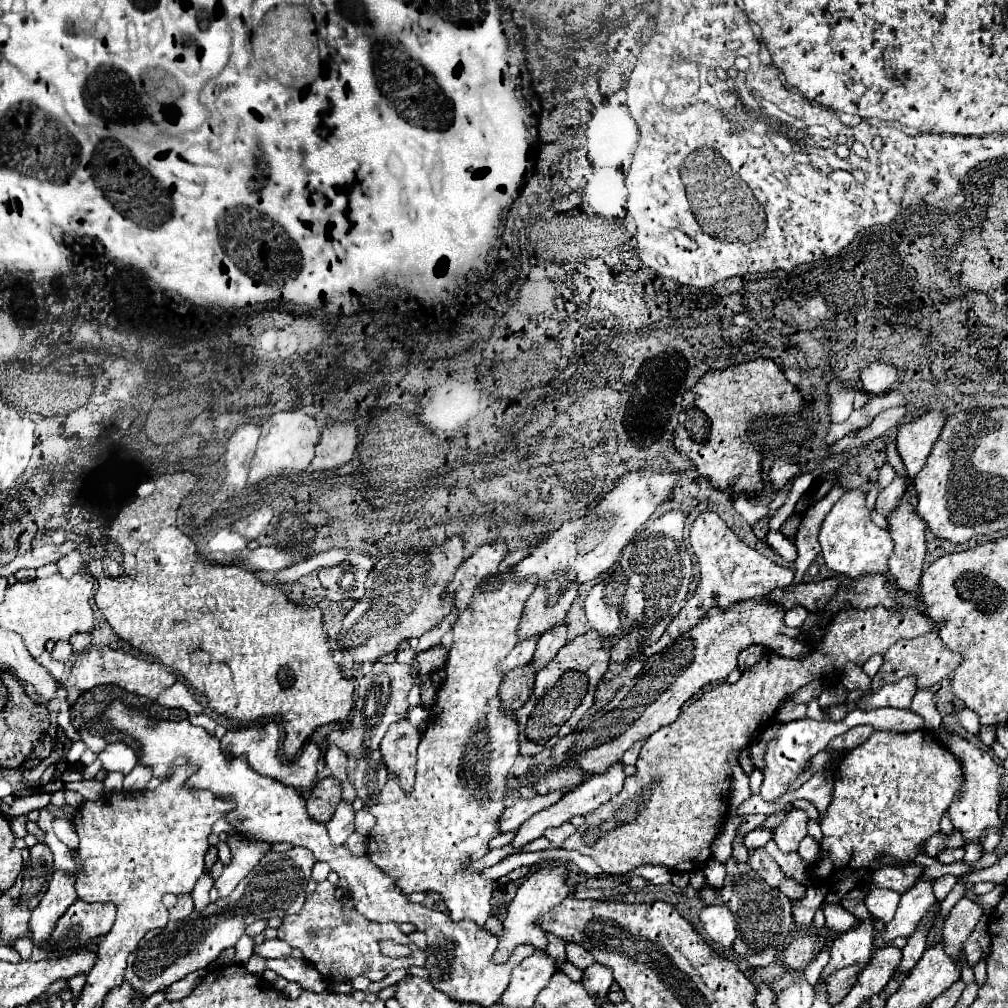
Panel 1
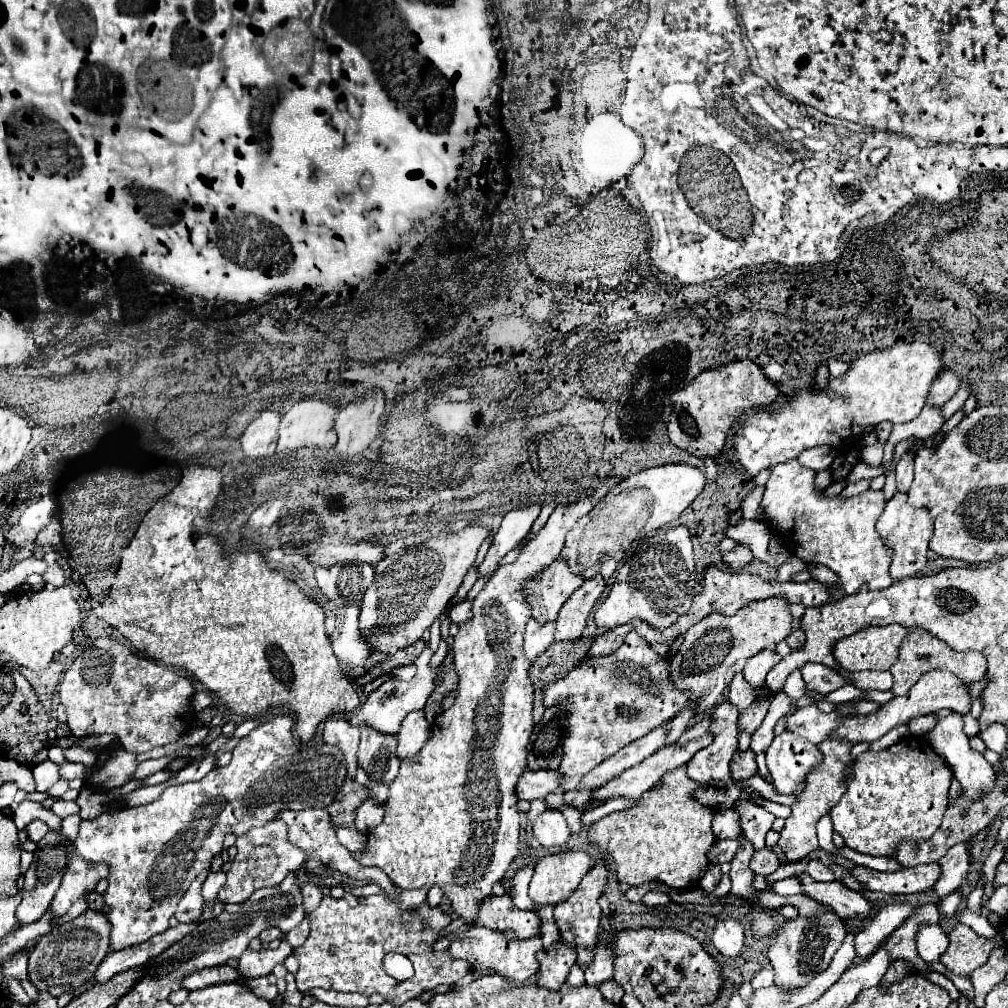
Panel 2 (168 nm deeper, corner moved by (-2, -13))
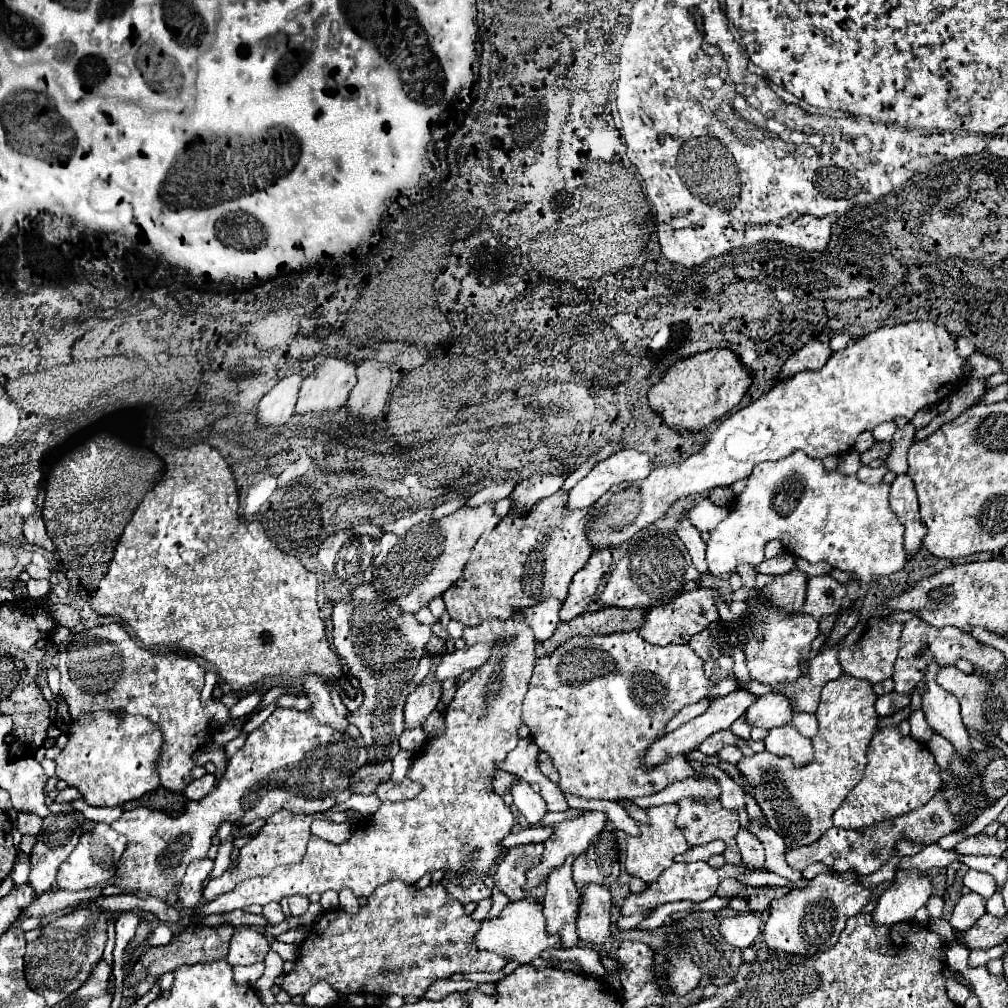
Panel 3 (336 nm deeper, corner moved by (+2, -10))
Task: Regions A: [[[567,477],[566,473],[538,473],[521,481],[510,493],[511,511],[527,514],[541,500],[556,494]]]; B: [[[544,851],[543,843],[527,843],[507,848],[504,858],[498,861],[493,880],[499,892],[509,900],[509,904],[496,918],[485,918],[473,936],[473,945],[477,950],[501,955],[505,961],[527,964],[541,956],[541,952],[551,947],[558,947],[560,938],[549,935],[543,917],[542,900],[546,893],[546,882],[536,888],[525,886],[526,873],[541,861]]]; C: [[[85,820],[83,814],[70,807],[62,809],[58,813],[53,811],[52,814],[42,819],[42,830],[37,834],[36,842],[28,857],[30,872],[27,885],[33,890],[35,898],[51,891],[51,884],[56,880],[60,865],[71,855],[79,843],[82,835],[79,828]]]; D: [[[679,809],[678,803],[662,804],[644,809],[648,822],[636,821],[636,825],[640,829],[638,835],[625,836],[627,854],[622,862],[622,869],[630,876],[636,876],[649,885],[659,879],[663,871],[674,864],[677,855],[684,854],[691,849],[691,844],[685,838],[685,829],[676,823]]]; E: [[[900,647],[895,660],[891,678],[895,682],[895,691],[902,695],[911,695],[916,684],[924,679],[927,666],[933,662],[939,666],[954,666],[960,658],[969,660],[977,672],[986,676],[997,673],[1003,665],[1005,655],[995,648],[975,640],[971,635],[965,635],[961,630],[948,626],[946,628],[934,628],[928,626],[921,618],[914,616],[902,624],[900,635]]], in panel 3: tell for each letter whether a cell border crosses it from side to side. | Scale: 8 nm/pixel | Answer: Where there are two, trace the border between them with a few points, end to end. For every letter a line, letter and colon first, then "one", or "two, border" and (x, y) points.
A: one
B: two, border (509, 903), (525, 898), (531, 898), (541, 903)
C: one
D: one
E: one

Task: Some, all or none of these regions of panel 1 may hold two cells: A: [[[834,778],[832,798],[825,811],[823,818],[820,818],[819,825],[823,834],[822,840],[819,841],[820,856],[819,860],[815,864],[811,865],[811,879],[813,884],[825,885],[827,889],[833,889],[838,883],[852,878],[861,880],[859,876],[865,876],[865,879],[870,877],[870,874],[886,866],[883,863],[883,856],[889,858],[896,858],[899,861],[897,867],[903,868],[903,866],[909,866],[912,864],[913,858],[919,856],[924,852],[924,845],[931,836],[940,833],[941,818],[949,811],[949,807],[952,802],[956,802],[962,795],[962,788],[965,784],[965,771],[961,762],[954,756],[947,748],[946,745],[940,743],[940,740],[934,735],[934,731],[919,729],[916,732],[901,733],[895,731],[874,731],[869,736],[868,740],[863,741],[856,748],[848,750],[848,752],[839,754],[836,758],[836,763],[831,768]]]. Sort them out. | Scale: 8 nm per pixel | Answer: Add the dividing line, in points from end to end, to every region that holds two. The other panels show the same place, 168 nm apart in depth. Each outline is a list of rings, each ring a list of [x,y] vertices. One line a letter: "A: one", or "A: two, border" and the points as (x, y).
A: one

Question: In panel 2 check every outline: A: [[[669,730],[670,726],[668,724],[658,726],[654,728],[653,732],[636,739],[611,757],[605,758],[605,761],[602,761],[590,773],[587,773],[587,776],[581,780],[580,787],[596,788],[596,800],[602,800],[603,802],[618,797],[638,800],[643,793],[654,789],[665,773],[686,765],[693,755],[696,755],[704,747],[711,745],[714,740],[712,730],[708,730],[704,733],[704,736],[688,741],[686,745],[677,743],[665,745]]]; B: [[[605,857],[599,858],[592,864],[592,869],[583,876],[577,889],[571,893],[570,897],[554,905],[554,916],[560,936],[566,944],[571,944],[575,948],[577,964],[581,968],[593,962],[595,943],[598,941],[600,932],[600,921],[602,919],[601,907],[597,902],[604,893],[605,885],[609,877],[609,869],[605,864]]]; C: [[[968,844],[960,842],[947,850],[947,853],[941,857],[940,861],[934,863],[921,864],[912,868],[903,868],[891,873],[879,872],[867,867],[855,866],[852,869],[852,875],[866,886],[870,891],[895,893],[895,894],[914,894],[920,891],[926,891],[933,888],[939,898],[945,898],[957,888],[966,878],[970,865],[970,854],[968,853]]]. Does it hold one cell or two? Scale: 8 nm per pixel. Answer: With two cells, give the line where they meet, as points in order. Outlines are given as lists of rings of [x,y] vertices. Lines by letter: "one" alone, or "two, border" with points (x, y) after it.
A: two, border (664, 746), (637, 764), (623, 770), (597, 789)
B: one
C: two, border (936, 862), (941, 874), (933, 887)

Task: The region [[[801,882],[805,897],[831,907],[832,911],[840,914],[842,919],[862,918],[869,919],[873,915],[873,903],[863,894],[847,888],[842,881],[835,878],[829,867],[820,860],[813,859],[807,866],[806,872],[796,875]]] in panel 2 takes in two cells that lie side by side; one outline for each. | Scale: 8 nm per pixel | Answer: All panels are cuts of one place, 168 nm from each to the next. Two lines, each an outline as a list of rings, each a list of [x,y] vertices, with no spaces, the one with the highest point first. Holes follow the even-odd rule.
[[[813,859],[807,866],[806,873],[809,873],[809,876],[813,880],[819,881],[822,883],[830,883],[830,881],[836,881],[835,874],[830,870],[829,867],[823,865],[820,860]]]
[[[802,872],[796,875],[801,882],[802,891],[805,897],[831,907],[832,911],[840,914],[842,919],[862,918],[869,919],[873,915],[873,903],[869,902],[863,894],[847,888],[842,881],[830,881],[822,883],[815,881],[809,873]]]

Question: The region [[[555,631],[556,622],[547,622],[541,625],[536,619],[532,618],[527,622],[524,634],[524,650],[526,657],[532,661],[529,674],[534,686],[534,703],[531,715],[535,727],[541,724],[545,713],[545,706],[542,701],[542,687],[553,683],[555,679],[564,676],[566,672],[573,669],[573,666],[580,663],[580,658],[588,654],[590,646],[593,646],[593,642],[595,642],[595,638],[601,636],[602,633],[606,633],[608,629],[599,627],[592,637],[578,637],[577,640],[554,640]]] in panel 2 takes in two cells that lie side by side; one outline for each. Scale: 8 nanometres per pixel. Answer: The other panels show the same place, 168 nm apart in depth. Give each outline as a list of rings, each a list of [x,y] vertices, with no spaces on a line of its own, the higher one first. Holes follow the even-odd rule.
[[[532,618],[527,622],[524,634],[524,650],[529,660],[536,660],[537,656],[545,652],[554,640],[556,622],[547,622],[544,625]]]
[[[599,627],[592,637],[578,637],[577,640],[553,640],[548,649],[545,649],[544,653],[532,661],[529,674],[534,686],[534,703],[531,715],[535,727],[541,724],[545,713],[542,687],[553,683],[555,679],[564,676],[566,672],[573,669],[573,666],[580,663],[580,658],[588,654],[595,638],[606,631],[608,629]]]

